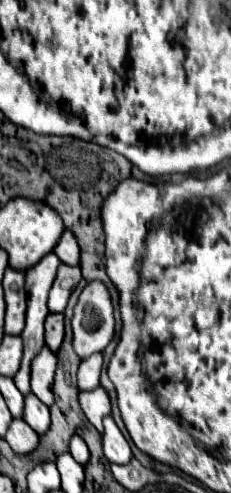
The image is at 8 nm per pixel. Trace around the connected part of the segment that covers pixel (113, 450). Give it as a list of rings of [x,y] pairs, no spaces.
[[[110,415],[104,417],[102,443],[104,443],[104,455],[110,463],[120,463],[122,465],[122,463],[128,463],[132,459],[130,443]]]

